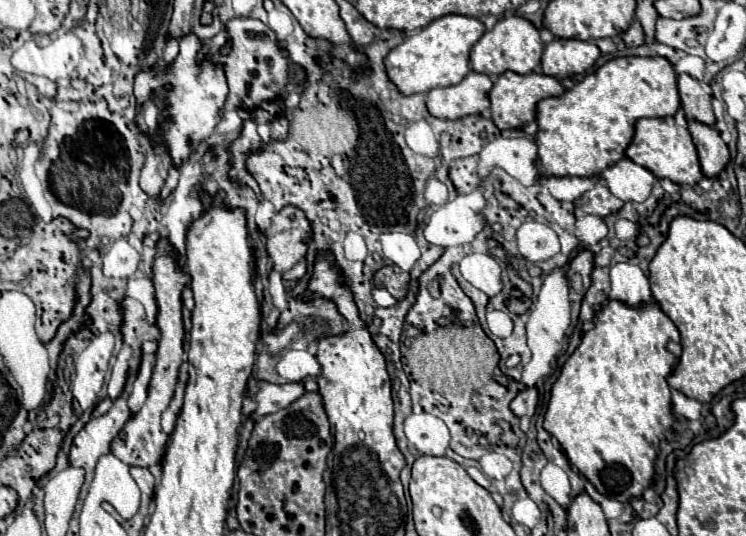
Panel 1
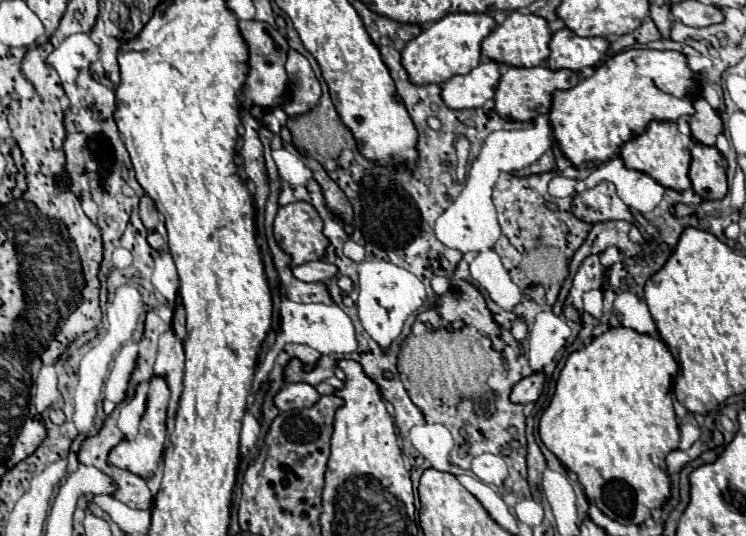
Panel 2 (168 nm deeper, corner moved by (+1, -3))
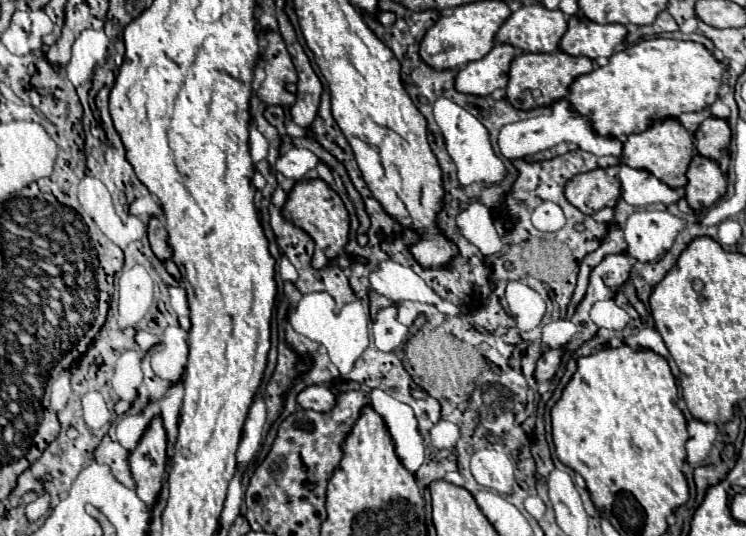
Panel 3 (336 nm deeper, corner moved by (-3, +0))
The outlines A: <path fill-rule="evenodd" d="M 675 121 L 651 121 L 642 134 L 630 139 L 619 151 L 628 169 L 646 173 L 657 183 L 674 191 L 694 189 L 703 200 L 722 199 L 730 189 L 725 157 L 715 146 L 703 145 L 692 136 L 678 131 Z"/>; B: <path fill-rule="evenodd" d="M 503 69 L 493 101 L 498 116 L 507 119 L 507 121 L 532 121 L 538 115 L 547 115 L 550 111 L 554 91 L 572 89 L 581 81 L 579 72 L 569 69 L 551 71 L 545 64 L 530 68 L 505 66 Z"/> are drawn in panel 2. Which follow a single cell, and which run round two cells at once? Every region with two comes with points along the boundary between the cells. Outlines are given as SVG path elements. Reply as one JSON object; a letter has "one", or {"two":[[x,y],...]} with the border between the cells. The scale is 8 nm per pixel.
{"A":{"two":[[694,141],[690,146],[688,172],[691,188]]},"B":"one"}

